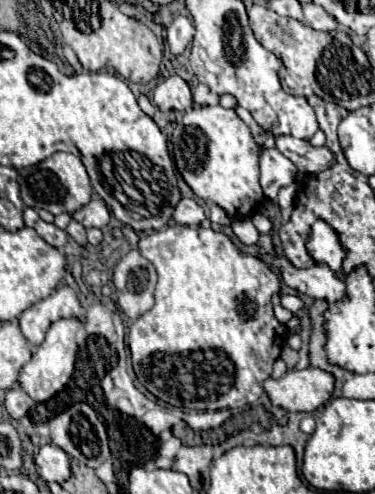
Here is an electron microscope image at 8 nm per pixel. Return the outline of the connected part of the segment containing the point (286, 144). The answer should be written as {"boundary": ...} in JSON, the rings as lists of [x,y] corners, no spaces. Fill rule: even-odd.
{"boundary":[[[281,135],[275,137],[275,147],[289,157],[301,173],[313,173],[313,171],[325,171],[329,163],[333,163],[333,153],[329,147],[315,147],[307,139],[297,139],[293,135]]]}

